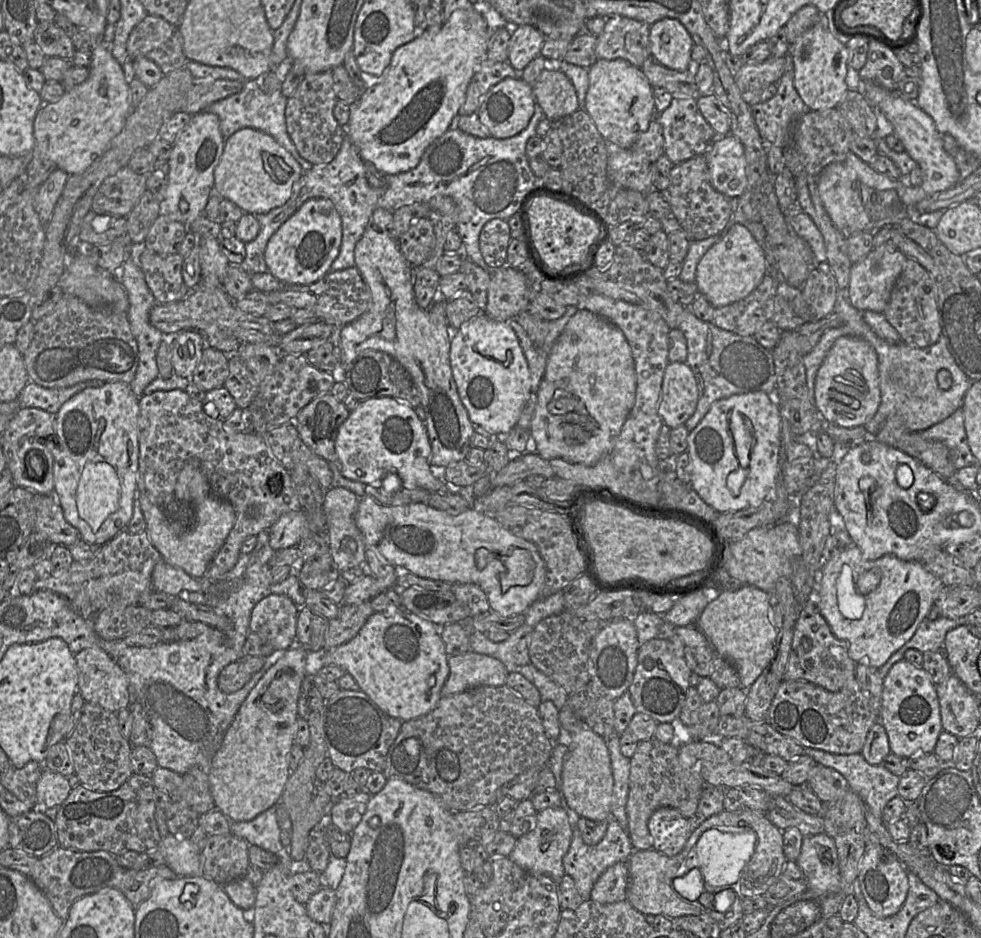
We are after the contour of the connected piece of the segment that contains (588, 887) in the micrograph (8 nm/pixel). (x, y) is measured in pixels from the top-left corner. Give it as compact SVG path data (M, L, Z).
M566 809L566 811L572 828L572 841L568 852L563 857L564 872L573 878L579 894L583 901L586 901L590 900L591 891L595 882L606 869L618 862L628 861L635 850L627 831L614 818L609 819L606 833L598 844L593 846L585 844L577 827L580 816L573 810Z

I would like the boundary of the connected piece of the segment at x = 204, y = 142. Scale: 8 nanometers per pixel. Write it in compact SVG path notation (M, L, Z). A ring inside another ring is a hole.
M206 111L192 115L172 146L168 159L168 186L165 198L160 202L161 213L168 215L172 220L182 222L186 228L199 216L204 215L209 197L218 194L214 187L214 170L220 161L224 145L217 115ZM181 199L189 204L187 212L181 212L179 209Z

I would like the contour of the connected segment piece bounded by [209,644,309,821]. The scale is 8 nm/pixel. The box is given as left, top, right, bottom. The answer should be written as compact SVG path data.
M295 644L292 647L285 650L282 654L279 654L274 658L273 665L266 671L263 677L259 680L257 685L251 690L247 698L242 703L238 710L234 720L225 733L222 744L212 759L212 765L209 773L209 782L211 788L211 794L217 809L219 809L230 821L250 821L256 818L259 814L265 812L273 805L281 803L281 796L283 794L286 782L290 776L289 771L289 754L293 745L295 744L295 735L297 728L298 716L298 699L300 695L300 689L302 681L306 675L308 649L299 644Z

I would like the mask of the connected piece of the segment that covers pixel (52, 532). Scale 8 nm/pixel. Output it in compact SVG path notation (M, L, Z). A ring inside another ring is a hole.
M54 494L40 496L34 531L43 533L52 544L69 546L81 539L79 531L64 518Z

